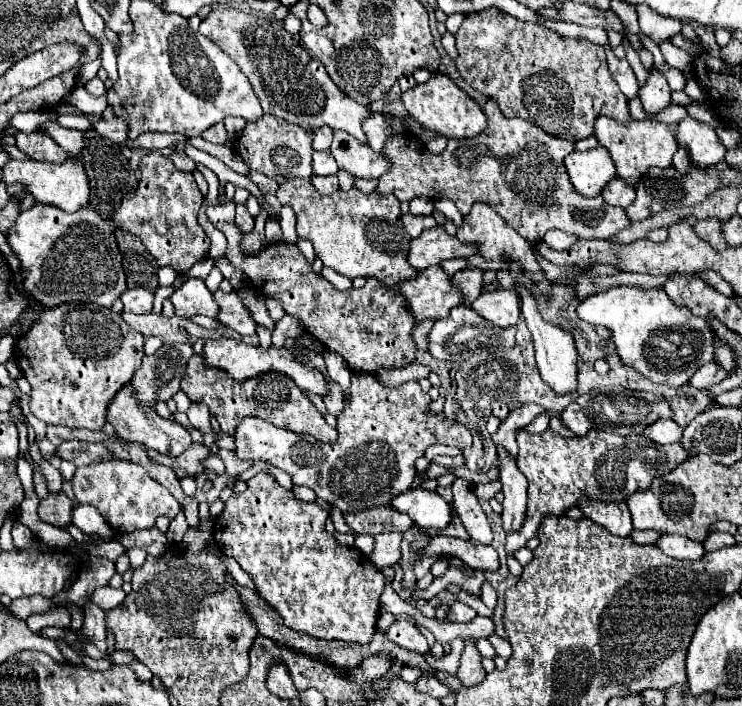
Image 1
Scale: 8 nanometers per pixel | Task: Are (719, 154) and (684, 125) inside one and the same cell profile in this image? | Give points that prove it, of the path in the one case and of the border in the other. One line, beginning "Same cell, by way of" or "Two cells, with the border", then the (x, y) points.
Same cell, by way of (703, 137)

